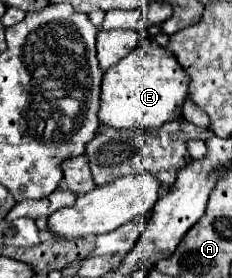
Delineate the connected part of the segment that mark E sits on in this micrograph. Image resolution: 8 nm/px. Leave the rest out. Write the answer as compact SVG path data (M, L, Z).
M145 38L141 44L111 66L101 82L101 108L99 120L107 128L115 130L135 130L149 128L157 130L165 122L183 116L183 102L187 98L189 76L177 64L177 60L155 40Z

